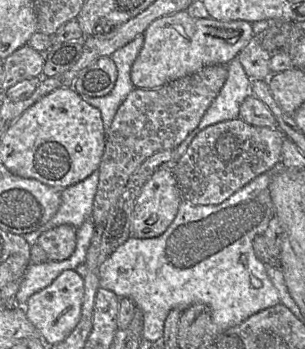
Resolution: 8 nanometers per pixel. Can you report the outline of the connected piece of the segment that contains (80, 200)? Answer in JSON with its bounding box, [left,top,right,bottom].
[39,169,98,235]

